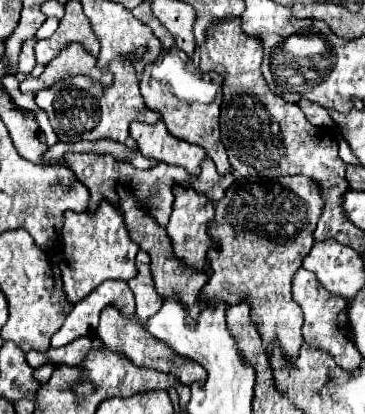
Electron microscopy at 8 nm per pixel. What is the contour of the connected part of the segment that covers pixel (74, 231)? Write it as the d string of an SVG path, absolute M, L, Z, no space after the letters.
M112 203L98 205L94 213L84 211L66 211L64 227L62 227L64 251L60 259L60 271L64 281L64 291L70 303L82 301L94 287L108 279L122 279L128 281L136 275L136 253L138 245L132 243L130 233L124 225L124 217L118 207Z

